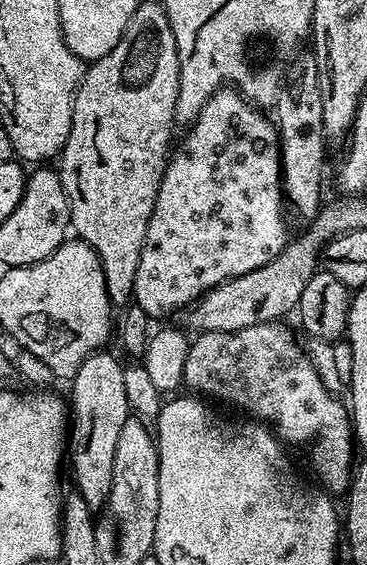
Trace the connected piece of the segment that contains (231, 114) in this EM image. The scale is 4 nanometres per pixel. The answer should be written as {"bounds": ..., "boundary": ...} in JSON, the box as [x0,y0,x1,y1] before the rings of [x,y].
{"bounds":[133,88,288,320],"boundary":[[[223,88],[216,91],[211,98],[200,108],[194,122],[189,123],[186,135],[182,138],[182,143],[177,143],[176,149],[171,153],[167,163],[166,171],[160,184],[160,192],[156,196],[154,211],[148,224],[148,232],[144,236],[144,248],[140,252],[140,264],[136,264],[136,280],[134,281],[133,301],[151,320],[166,318],[169,314],[174,314],[177,310],[185,311],[193,307],[194,303],[208,293],[212,288],[232,280],[236,276],[244,276],[244,272],[252,272],[256,268],[264,268],[268,260],[280,256],[288,241],[286,234],[286,214],[284,209],[284,187],[282,185],[282,148],[278,141],[278,128],[273,121],[265,118],[263,111],[252,102],[247,102],[237,90],[233,88]]]}

